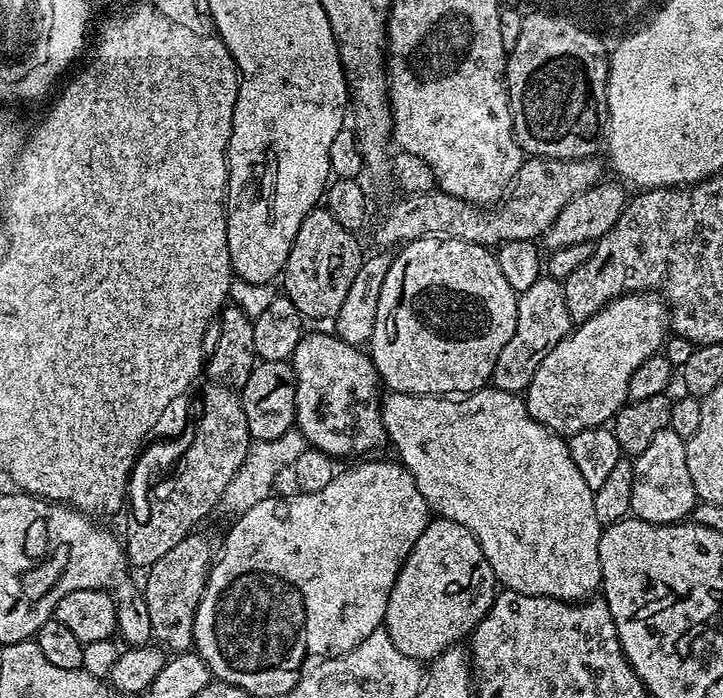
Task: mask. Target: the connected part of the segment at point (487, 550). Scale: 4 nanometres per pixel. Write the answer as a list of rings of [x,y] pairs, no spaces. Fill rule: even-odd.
[[[491,386],[479,388],[476,392],[469,392],[459,398],[445,398],[442,396],[407,396],[405,392],[392,392],[382,400],[382,418],[384,419],[387,443],[396,447],[395,455],[399,463],[410,470],[418,490],[422,490],[422,498],[426,498],[429,509],[439,519],[458,522],[478,538],[478,546],[482,546],[482,554],[486,554],[486,562],[490,562],[490,570],[494,570],[497,585],[507,591],[531,596],[545,596],[555,600],[569,602],[583,602],[593,595],[592,592],[601,587],[600,563],[598,562],[598,542],[602,525],[598,522],[598,514],[594,514],[593,488],[586,486],[578,466],[574,466],[574,458],[570,458],[568,441],[558,433],[542,426],[528,412],[528,405],[523,395],[498,390]]]

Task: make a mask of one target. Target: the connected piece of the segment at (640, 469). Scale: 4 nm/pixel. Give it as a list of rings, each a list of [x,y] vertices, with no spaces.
[[[670,427],[658,430],[658,435],[652,439],[650,446],[635,457],[634,490],[630,494],[632,503],[631,515],[638,520],[651,524],[679,524],[685,518],[691,517],[692,509],[698,501],[694,482],[690,478],[690,469],[686,466],[686,442]]]

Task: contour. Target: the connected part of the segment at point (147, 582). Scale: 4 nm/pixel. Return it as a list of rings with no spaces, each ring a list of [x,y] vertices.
[[[189,534],[167,554],[162,554],[146,570],[148,576],[142,580],[142,595],[146,610],[150,610],[152,640],[163,646],[169,653],[189,651],[193,647],[194,614],[204,593],[208,575],[214,563],[214,548],[204,536]]]

